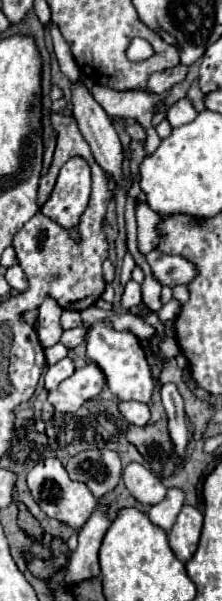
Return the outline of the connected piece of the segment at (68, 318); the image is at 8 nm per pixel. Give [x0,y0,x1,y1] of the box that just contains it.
[61,309,81,329]

